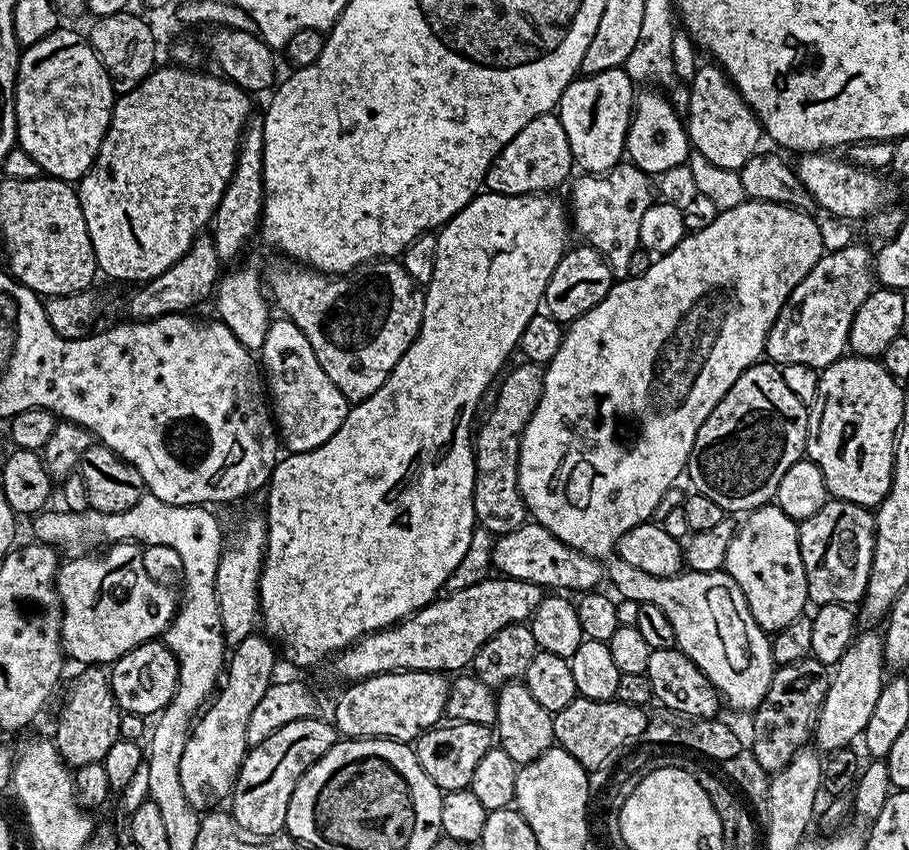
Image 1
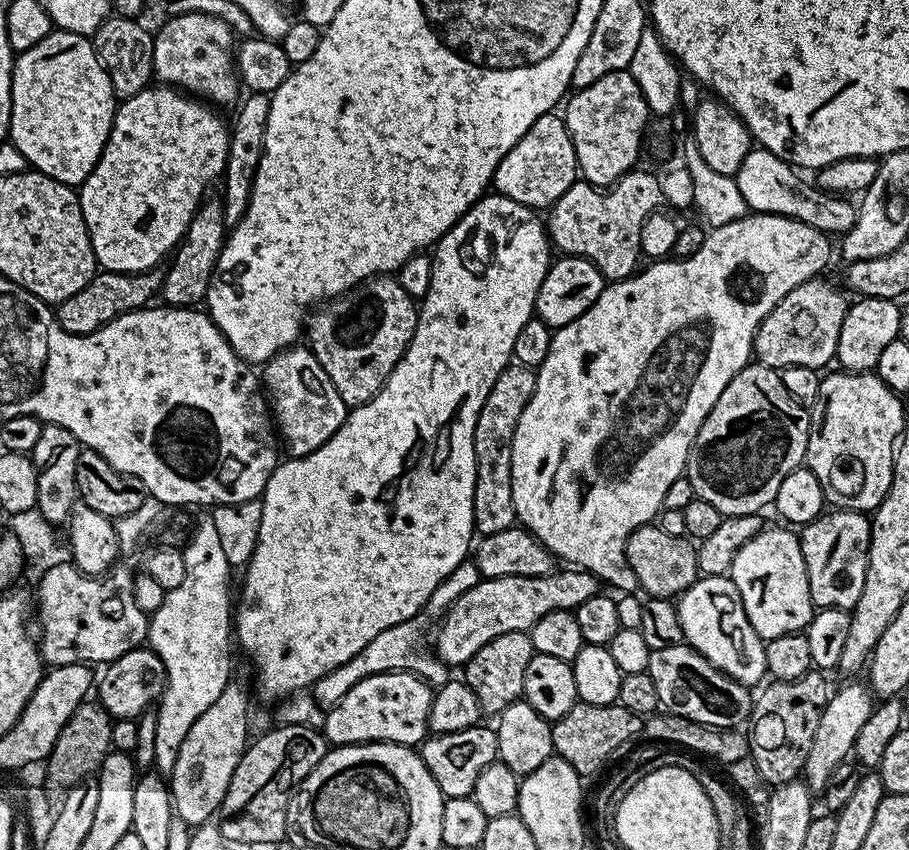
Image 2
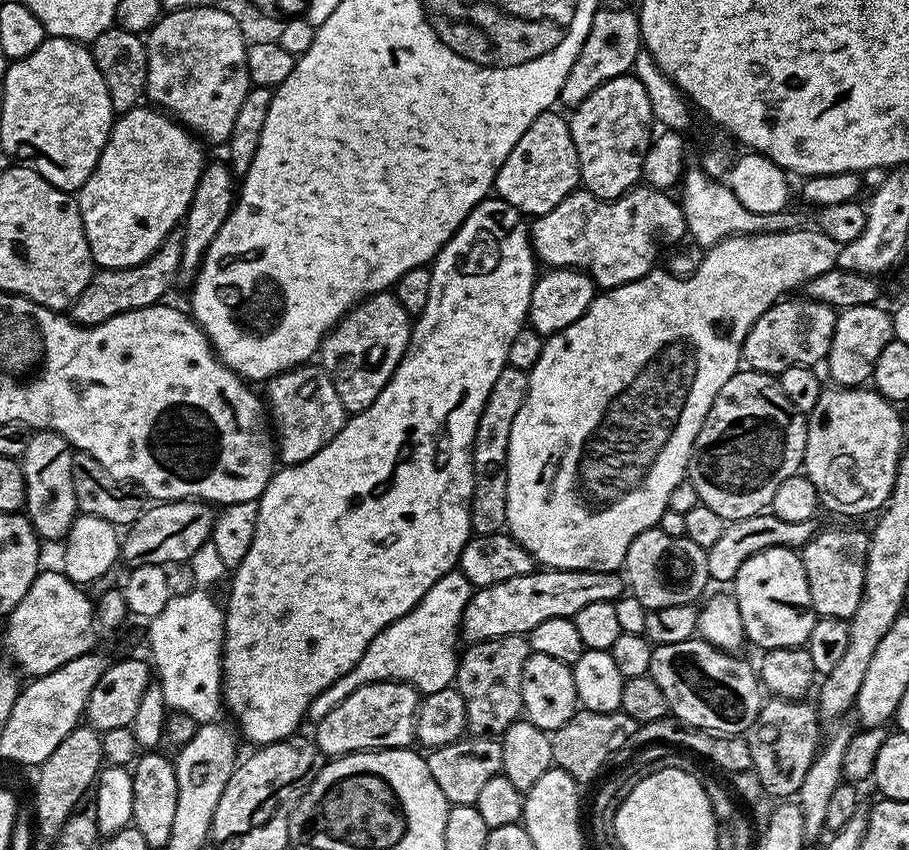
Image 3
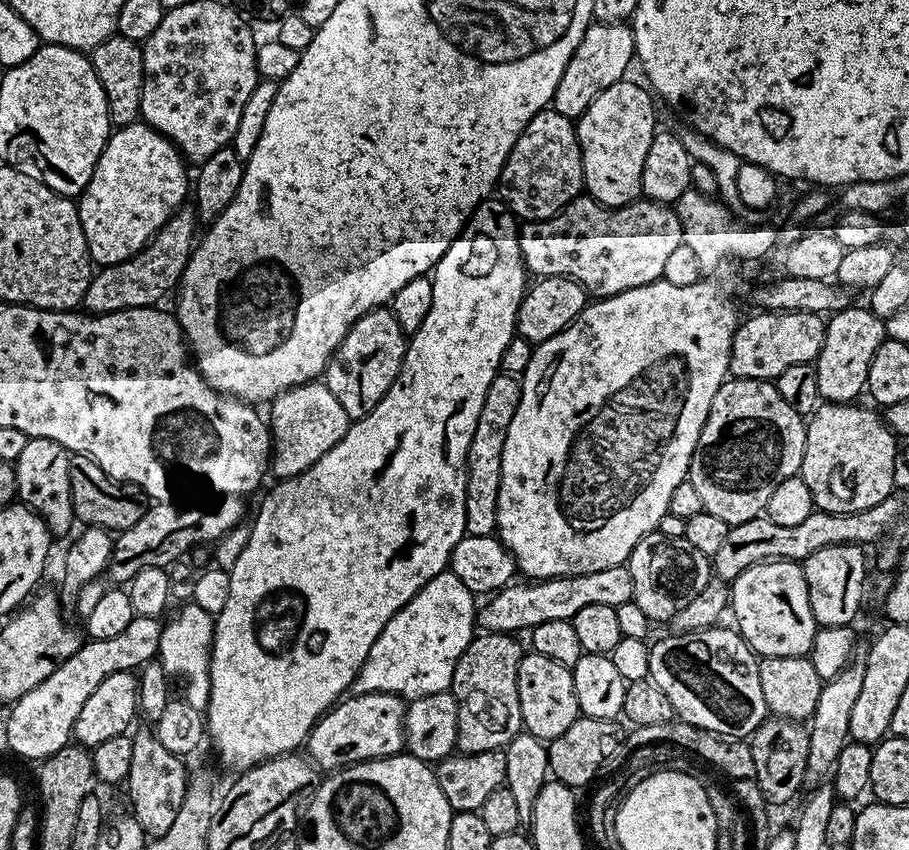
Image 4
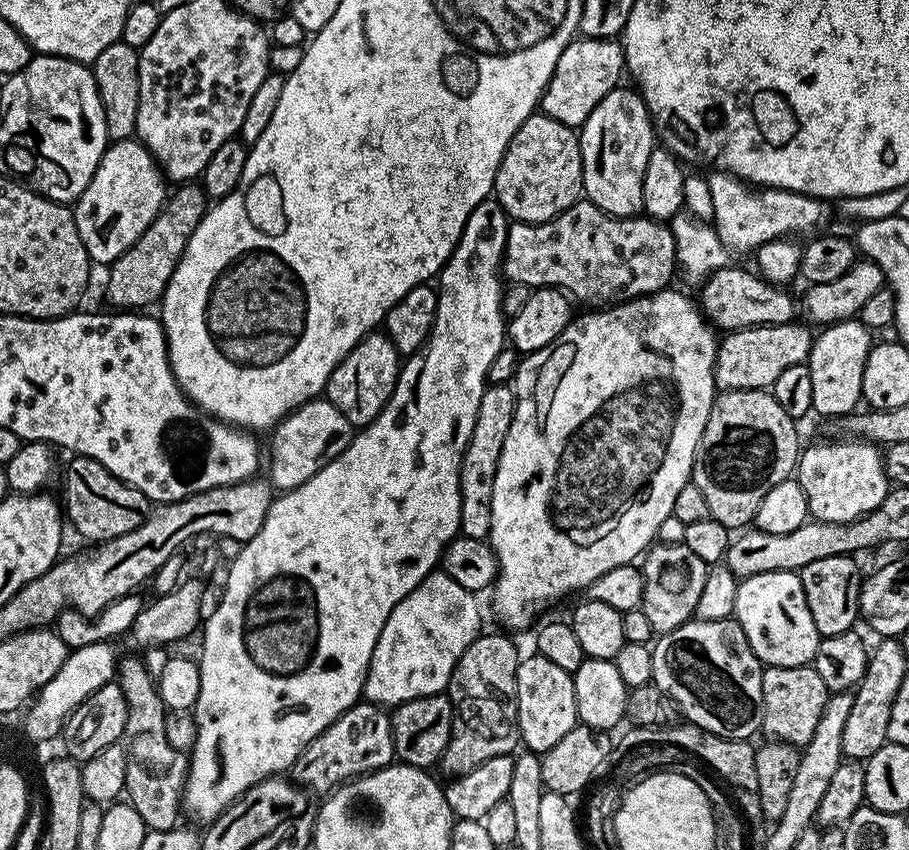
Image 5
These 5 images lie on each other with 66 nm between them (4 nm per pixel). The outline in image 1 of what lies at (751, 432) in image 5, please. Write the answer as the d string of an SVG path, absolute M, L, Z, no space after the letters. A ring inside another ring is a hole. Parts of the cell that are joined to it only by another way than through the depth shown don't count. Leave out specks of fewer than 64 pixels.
M752 362L735 377L730 390L724 392L721 400L709 408L706 422L694 438L694 446L688 455L686 480L692 483L691 491L718 502L725 513L747 514L763 508L775 497L782 474L794 466L805 455L808 446L808 408L790 391L782 378L780 368L771 362Z

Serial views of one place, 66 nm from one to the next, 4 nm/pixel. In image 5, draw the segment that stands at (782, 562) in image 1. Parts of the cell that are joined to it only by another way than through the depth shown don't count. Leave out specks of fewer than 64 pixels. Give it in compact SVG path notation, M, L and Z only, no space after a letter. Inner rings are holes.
M767 572L743 577L736 595L734 618L742 626L746 638L750 642L750 650L754 650L761 665L770 668L774 666L793 668L803 664L811 665L815 661L822 637L818 626L814 626L814 618L810 618L810 606L806 606L806 590L802 590L802 582L797 573Z

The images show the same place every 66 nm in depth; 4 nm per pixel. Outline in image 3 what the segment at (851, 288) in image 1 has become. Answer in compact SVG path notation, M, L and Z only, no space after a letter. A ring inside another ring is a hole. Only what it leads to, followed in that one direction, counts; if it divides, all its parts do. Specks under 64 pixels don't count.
M784 298L766 309L746 334L742 360L751 371L779 374L788 368L816 366L827 357L834 338L837 313L816 300Z

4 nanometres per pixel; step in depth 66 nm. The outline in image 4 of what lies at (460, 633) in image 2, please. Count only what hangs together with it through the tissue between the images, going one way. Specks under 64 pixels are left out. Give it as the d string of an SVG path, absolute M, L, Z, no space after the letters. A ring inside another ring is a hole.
M624 565L597 568L594 574L581 576L553 576L551 580L535 582L513 582L507 588L500 589L491 597L488 605L478 612L478 624L481 629L489 632L507 632L520 634L520 631L530 630L542 622L558 622L571 620L578 610L585 606L610 606L617 608L623 604L632 603L634 594L634 578L630 578L630 570Z

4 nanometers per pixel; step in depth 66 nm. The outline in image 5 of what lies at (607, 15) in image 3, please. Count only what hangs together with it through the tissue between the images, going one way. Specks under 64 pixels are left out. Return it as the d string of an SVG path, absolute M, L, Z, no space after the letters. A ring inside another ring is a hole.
M574 38L562 50L562 54L556 57L556 65L548 78L548 85L540 94L539 111L543 115L554 118L554 122L562 122L566 126L577 130L583 128L586 118L590 118L590 110L606 98L621 83L620 75L626 72L624 63L624 49L615 39L598 40L595 38Z

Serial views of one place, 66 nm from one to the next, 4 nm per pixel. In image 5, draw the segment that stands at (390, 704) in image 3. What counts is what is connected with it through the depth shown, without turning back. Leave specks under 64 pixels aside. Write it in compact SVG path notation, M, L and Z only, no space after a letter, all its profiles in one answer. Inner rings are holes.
M361 702L330 722L330 726L326 726L310 746L306 746L295 762L294 778L313 793L327 794L355 777L387 768L393 763L395 754L391 715L379 704Z

